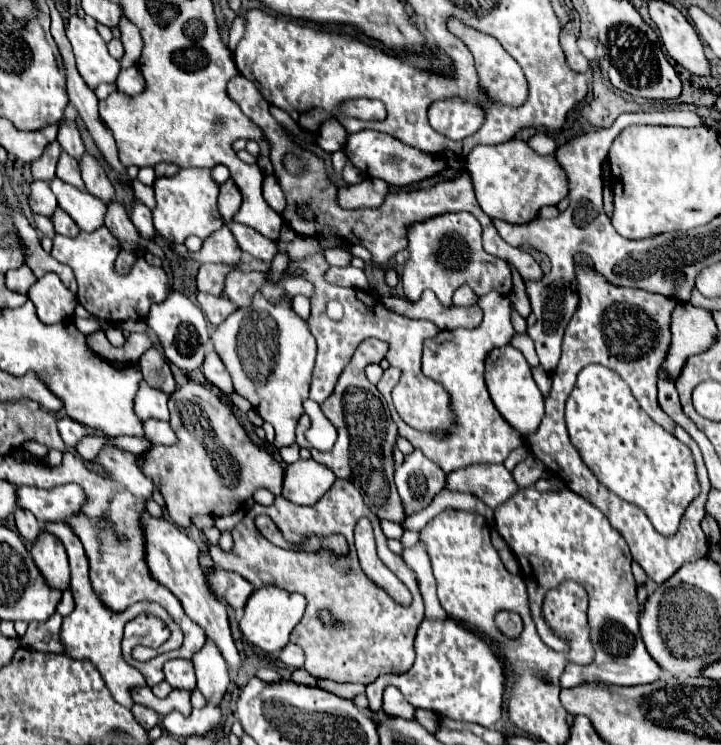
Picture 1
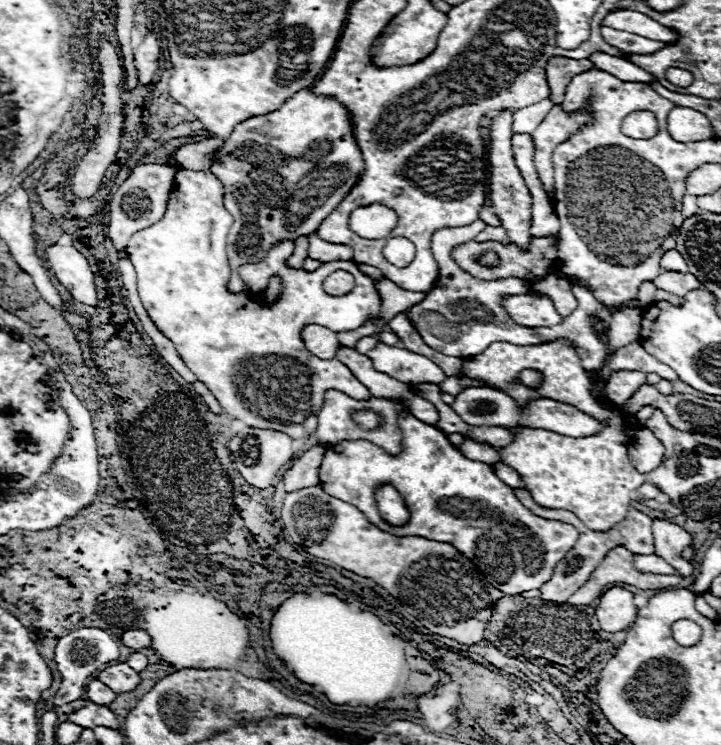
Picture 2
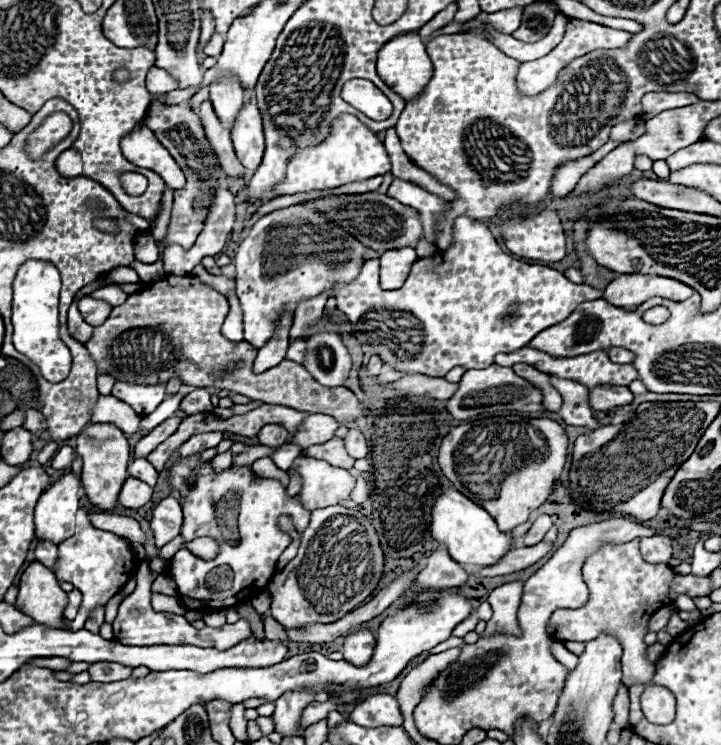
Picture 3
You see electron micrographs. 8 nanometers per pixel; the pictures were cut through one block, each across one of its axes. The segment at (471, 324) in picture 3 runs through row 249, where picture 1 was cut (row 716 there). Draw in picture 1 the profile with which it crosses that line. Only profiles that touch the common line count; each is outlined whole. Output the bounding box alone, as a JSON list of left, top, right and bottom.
[366,618,504,728]

